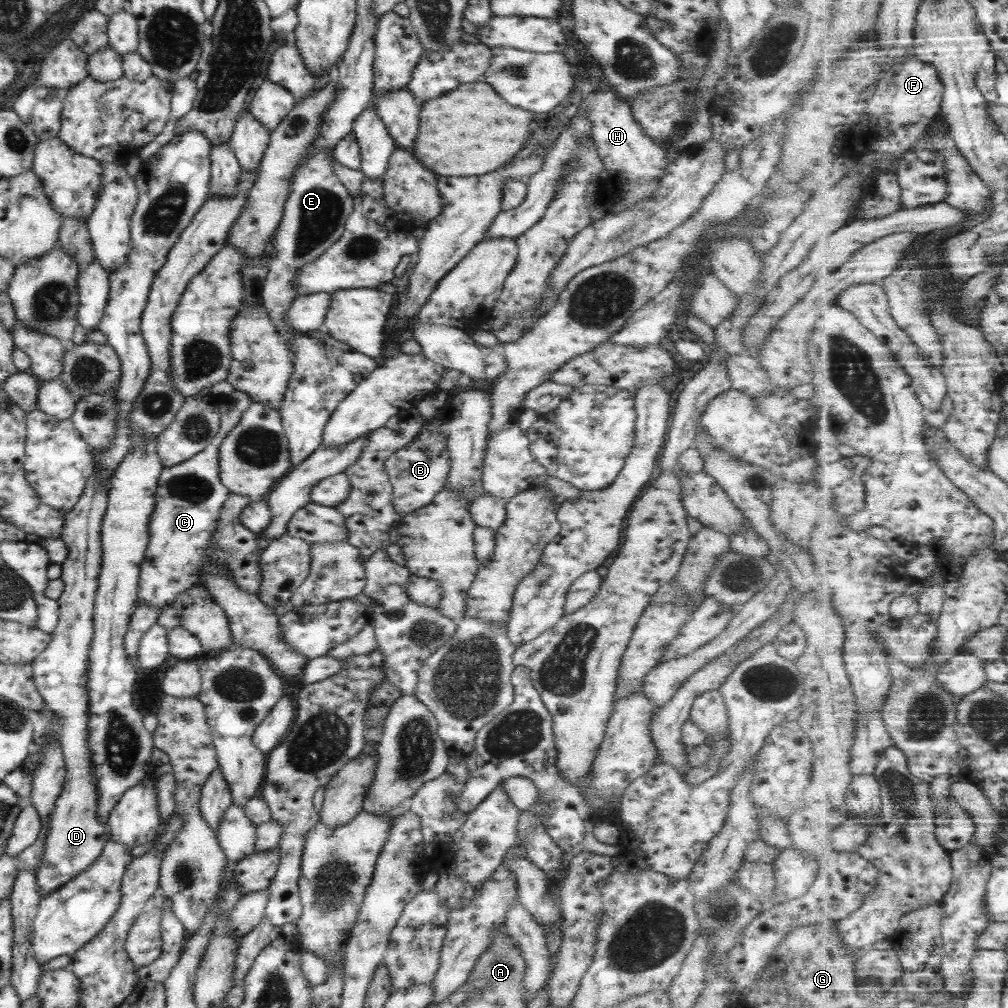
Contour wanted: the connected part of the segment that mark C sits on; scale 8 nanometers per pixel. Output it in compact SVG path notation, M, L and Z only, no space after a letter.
M235 390L220 398L219 429L205 448L191 458L163 467L154 492L154 507L149 515L148 543L141 559L138 571L136 598L144 600L153 610L170 606L174 598L195 584L201 584L201 559L204 548L217 526L218 514L223 501L228 497L228 490L221 484L218 475L218 448L223 437L239 423L241 414L249 406L250 398L244 392Z

